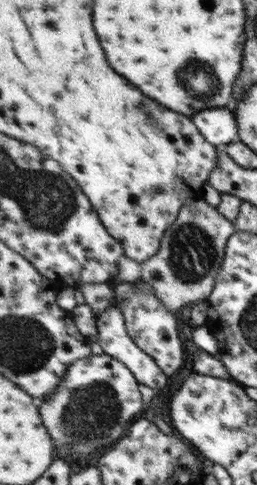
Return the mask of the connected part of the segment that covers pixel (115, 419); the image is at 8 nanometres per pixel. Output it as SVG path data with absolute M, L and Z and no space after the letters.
M104 353L74 362L58 384L54 396L38 401L38 404L42 403L42 420L46 420L45 427L50 428L49 435L55 448L67 448L70 458L84 458L94 452L104 453L104 448L117 443L131 427L134 416L142 410L142 398L134 377L134 372L123 361Z

